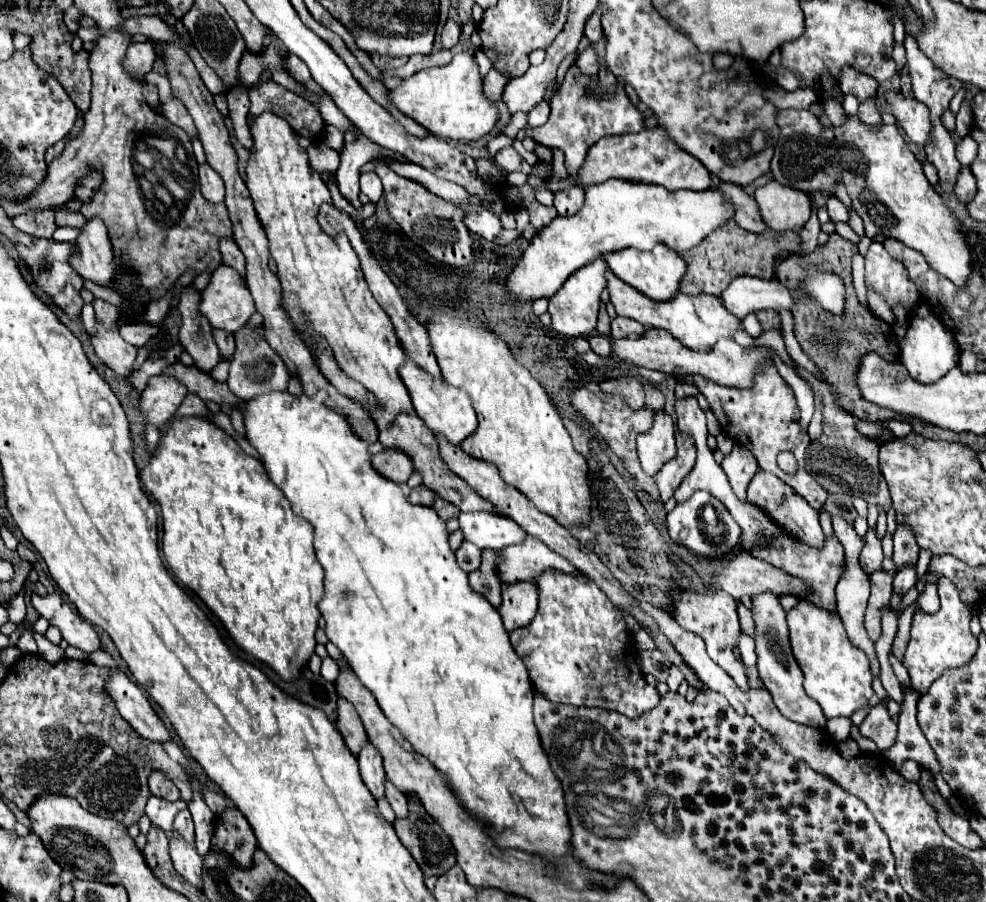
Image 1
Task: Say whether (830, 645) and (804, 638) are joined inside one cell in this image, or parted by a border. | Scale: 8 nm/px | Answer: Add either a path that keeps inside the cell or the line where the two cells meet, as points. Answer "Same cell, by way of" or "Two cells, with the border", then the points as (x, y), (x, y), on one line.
Same cell, by way of (810, 629)

